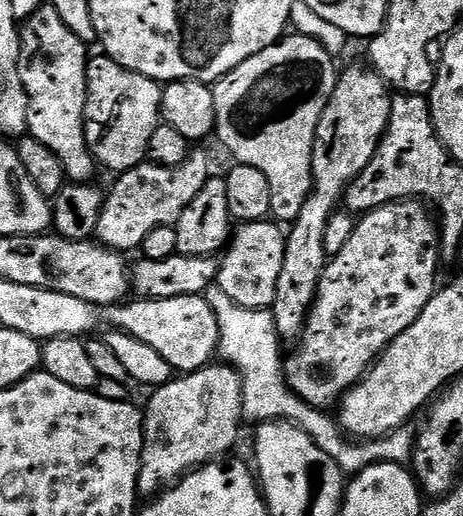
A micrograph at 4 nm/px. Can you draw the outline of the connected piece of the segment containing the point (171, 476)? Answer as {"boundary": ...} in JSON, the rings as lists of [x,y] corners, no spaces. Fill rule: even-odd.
{"boundary":[[[210,363],[194,373],[174,376],[166,385],[152,390],[149,406],[144,406],[145,442],[141,456],[141,474],[137,480],[137,491],[142,498],[152,499],[166,487],[181,480],[187,473],[200,469],[218,459],[237,441],[241,433],[241,375],[231,365]]]}

